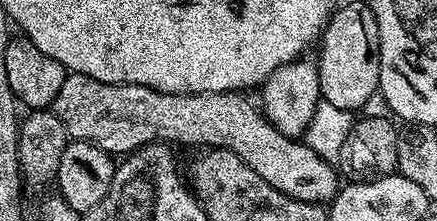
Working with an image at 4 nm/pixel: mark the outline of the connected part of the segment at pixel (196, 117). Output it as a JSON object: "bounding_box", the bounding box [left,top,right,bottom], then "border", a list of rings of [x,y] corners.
{"bounding_box":[50,71,340,205],"border":[[[75,71],[67,73],[64,85],[50,108],[64,124],[69,139],[94,143],[112,156],[124,156],[133,153],[141,146],[157,141],[228,150],[240,156],[246,166],[252,168],[261,179],[267,180],[277,191],[284,192],[293,199],[304,200],[305,203],[321,205],[332,202],[340,189],[340,181],[338,182],[340,176],[335,165],[319,156],[305,141],[280,133],[257,103],[248,98],[250,97],[245,93],[234,90],[210,93],[164,93],[145,88],[143,85],[108,84]]]}

